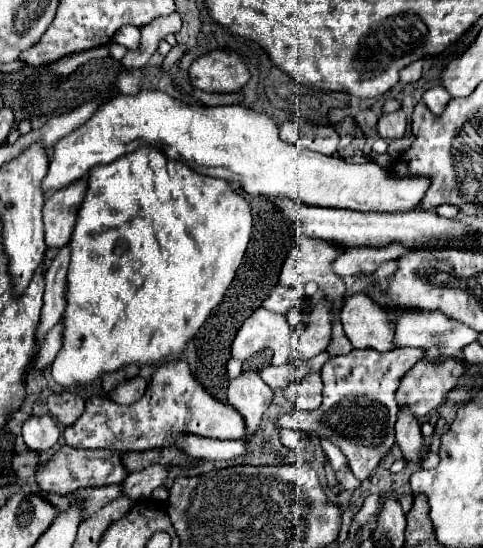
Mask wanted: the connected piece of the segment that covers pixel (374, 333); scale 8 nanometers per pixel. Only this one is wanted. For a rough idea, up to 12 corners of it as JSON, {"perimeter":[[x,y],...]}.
{"perimeter":[[362,293],[340,321],[352,347],[394,349],[396,315]]}

